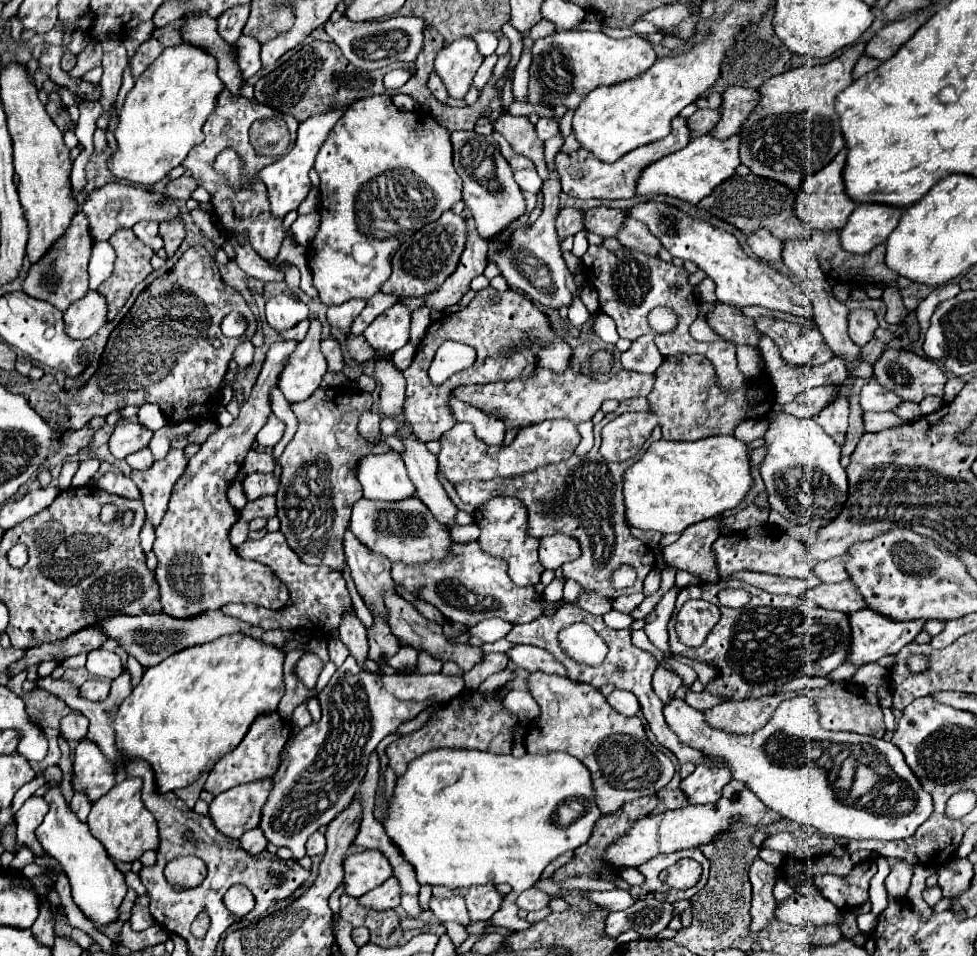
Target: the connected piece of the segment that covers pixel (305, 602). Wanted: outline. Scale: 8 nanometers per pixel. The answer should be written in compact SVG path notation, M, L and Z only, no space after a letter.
M282 532L266 534L262 540L248 540L242 546L238 546L236 550L242 558L256 560L256 562L262 562L262 564L270 566L272 572L288 586L290 596L294 600L294 606L282 608L282 610L266 610L266 608L256 606L256 604L226 604L222 608L224 614L240 618L240 620L256 624L256 626L262 626L264 630L274 630L274 628L294 631L305 629L310 632L318 632L320 636L330 636L330 632L338 634L338 624L340 624L342 612L350 604L348 586L346 586L346 580L340 572L330 570L328 566L308 566L308 564L304 564L290 550Z

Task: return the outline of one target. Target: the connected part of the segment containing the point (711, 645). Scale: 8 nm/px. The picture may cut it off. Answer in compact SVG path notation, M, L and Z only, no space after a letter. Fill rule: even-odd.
M740 580L730 582L702 582L690 588L682 588L676 598L676 610L668 622L668 644L670 652L686 656L690 660L712 664L720 670L716 680L706 685L711 694L728 696L728 700L760 698L764 694L774 694L778 686L796 676L826 676L834 668L846 662L850 650L850 624L848 616L842 612L830 612L824 608L808 606L798 596L768 594L756 586ZM730 586L740 586L750 594L750 602L744 608L722 608L722 620L712 628L706 644L700 648L684 646L674 630L678 608L692 598L702 598L718 604L718 592Z

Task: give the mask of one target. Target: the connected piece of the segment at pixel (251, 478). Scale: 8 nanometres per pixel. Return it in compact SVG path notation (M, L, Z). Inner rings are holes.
M274 472L270 474L248 474L244 478L244 492L248 496L248 500L256 500L268 494L276 494L278 492L278 484L280 480L274 476Z

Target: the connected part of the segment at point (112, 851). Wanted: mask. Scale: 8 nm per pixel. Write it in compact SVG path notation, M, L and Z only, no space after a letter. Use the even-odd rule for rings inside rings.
M126 778L120 784L116 784L108 794L104 794L100 800L96 800L88 816L88 828L92 836L98 838L108 850L108 854L118 862L140 860L140 856L146 850L158 850L160 844L156 820L142 804L140 794L142 794L142 780Z

